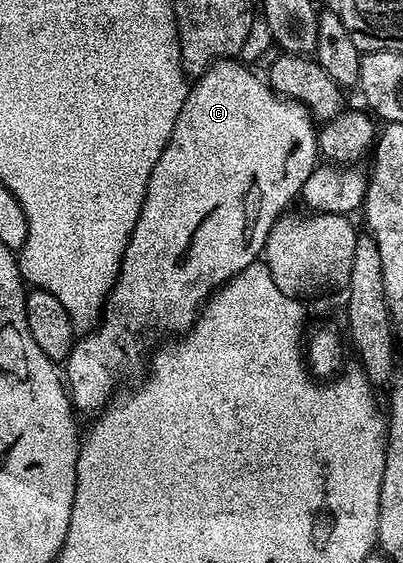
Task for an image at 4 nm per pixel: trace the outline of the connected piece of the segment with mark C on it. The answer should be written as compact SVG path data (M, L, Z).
M234 58L220 59L218 63L212 63L202 75L198 76L190 84L185 105L181 105L181 113L177 113L177 125L173 125L173 137L169 137L169 145L161 153L157 165L153 165L153 173L149 177L149 185L145 193L145 201L141 213L137 217L137 225L127 242L127 248L121 261L119 276L115 282L115 288L111 290L109 302L105 307L105 314L101 322L90 333L76 338L75 348L69 353L65 364L65 386L70 394L71 402L76 412L91 411L98 413L112 402L116 394L119 382L123 375L131 375L138 369L145 359L139 356L139 343L133 336L127 335L127 331L147 331L152 327L155 331L179 331L175 333L186 333L190 331L199 313L203 309L204 303L219 290L223 284L227 283L237 273L241 273L249 264L256 262L264 254L266 239L274 223L280 219L288 209L291 202L300 198L305 181L309 173L317 166L320 158L319 137L317 134L317 123L310 111L302 107L297 101L284 99L271 88L266 78L254 75L247 67L235 63Z

